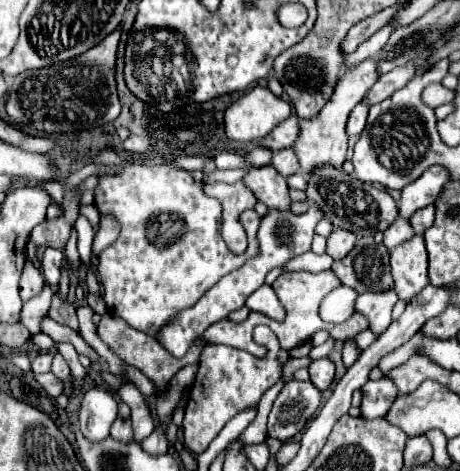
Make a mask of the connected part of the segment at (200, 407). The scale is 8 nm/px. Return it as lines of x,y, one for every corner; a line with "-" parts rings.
258,325
255,329
256,342
269,348
265,358
255,358
243,350
223,344
207,344
201,352
199,374
189,390
189,402
183,418
185,446
193,454
205,452
209,442
237,412
245,410
247,406
257,406
259,398
281,378
283,364
277,360
281,350
277,336
265,325

